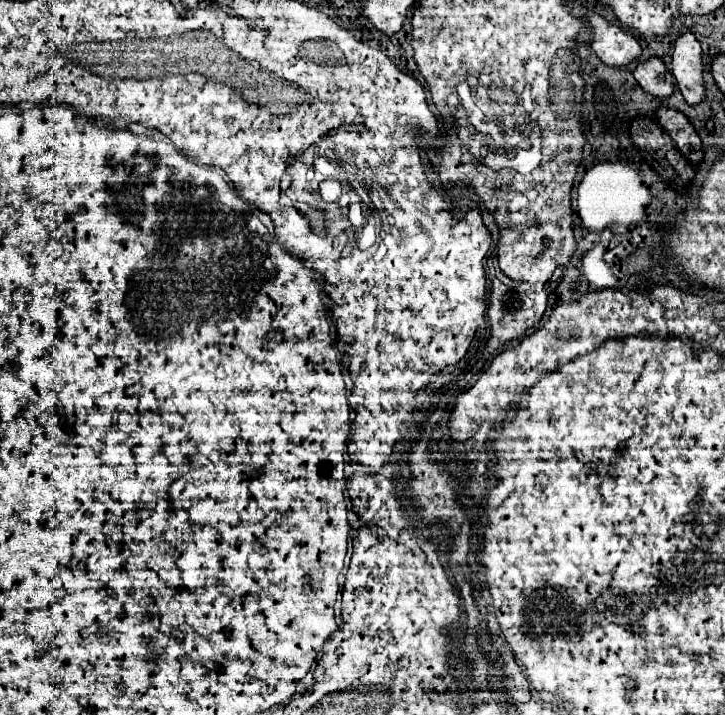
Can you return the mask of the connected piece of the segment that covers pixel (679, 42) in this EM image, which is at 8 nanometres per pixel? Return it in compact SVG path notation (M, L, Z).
M683 26L677 40L673 42L671 54L671 72L677 80L677 86L689 104L699 104L705 94L703 84L703 66L701 66L701 46L695 34Z

